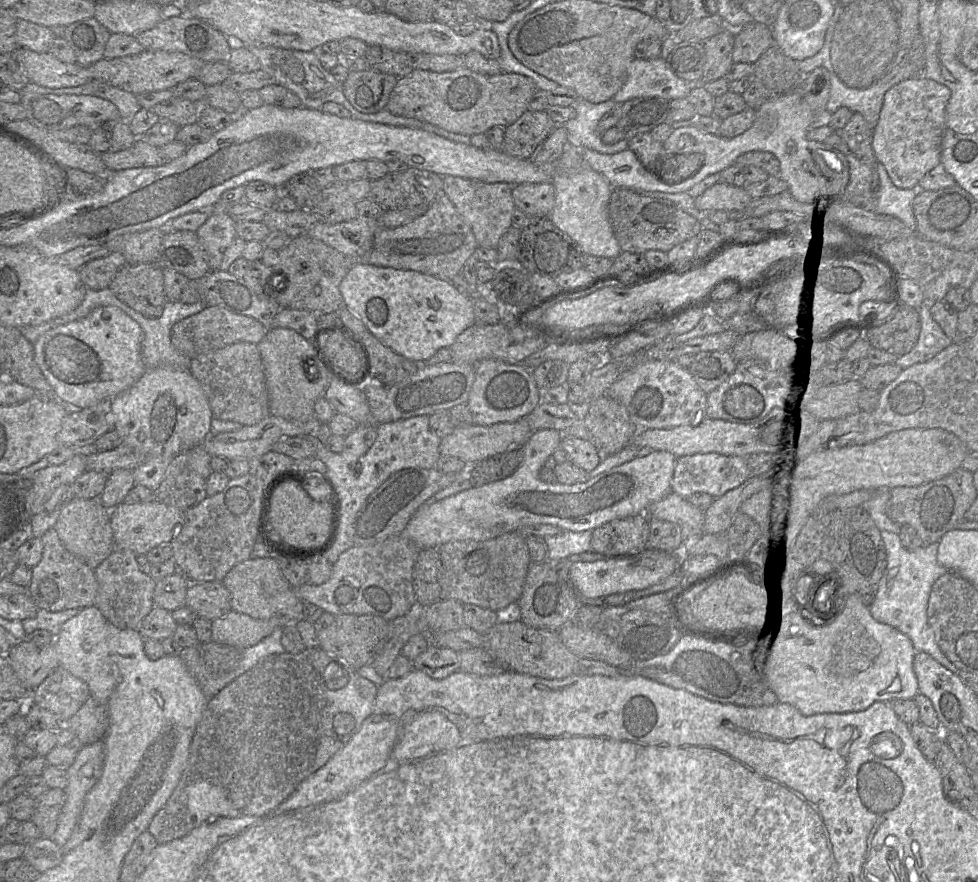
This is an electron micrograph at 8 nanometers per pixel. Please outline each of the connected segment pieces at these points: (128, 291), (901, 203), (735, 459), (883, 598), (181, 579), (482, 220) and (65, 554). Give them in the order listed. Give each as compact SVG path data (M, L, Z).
M156 263L124 264L108 288L127 306L146 318L158 318L168 301L162 268Z
M879 162L876 165L876 172L879 178L877 192L868 200L868 204L861 208L877 214L896 217L917 233L917 224L913 212L913 200L919 190L896 187L884 165Z
M718 453L694 454L678 457L671 481L671 491L684 499L695 493L707 493L714 499L740 486L749 478L745 457Z
M882 530L882 539L887 550L887 567L879 582L878 592L869 606L871 616L880 623L887 624L905 634L917 652L925 652L949 671L958 670L942 653L937 645L934 632L927 618L927 606L934 582L947 572L937 561L939 542L928 546L907 550L901 544L898 534Z
M179 571L157 580L153 591L154 606L170 612L185 606L187 589L190 583Z
M457 176L443 177L445 195L472 229L478 246L485 248L497 248L501 236L512 226L512 213L516 209L512 187L513 185L505 182L483 182Z
M54 528L41 537L43 553L40 562L32 568L28 595L39 609L58 612L67 609L82 609L95 605L98 583L95 571L81 558L69 552L60 541Z

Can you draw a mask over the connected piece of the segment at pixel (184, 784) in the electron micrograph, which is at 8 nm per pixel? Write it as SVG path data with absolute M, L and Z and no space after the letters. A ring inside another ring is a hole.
M321 647L306 648L297 654L284 652L263 658L252 669L236 678L208 700L202 717L196 726L190 745L189 758L181 779L166 804L153 817L148 831L154 836L158 844L164 844L186 836L194 828L203 823L215 822L217 818L236 818L242 816L266 817L271 815L305 779L324 766L359 731L365 719L374 710L378 688L379 686L362 677L356 669L324 651Z

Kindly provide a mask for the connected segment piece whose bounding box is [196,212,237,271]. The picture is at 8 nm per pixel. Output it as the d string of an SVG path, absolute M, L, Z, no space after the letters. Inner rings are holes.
M226 212L211 213L196 231L208 257L210 271L218 270L224 252L236 235L236 222Z

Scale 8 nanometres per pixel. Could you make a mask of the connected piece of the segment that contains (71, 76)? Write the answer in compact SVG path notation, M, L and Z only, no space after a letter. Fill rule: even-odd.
M17 47L12 54L28 81L40 86L51 89L77 87L91 80L87 67L83 67L77 63L64 63L49 52L38 53L26 48Z

